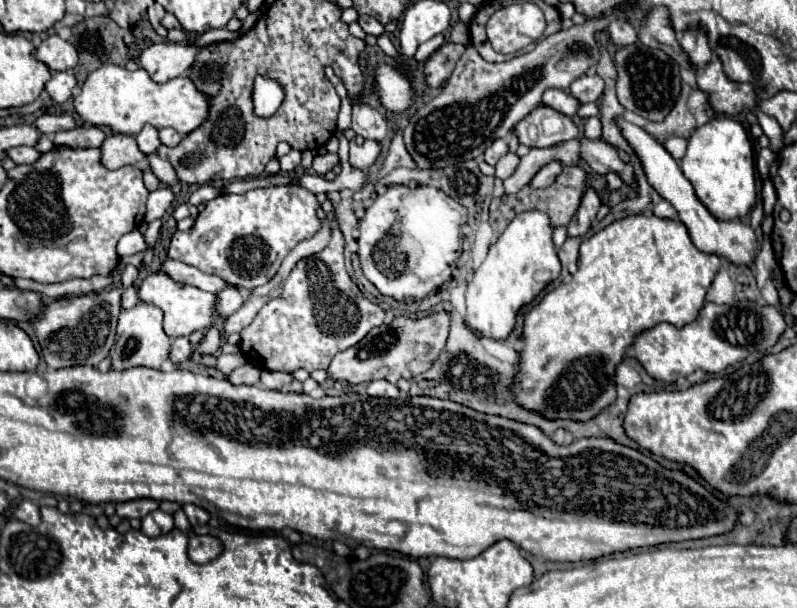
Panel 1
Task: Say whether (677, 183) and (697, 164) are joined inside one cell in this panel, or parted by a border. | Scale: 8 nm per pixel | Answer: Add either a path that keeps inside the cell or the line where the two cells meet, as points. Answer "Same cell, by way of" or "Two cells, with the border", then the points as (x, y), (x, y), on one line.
Two cells, with the border (678, 161), (685, 178), (693, 185), (697, 198), (717, 220), (747, 220)

